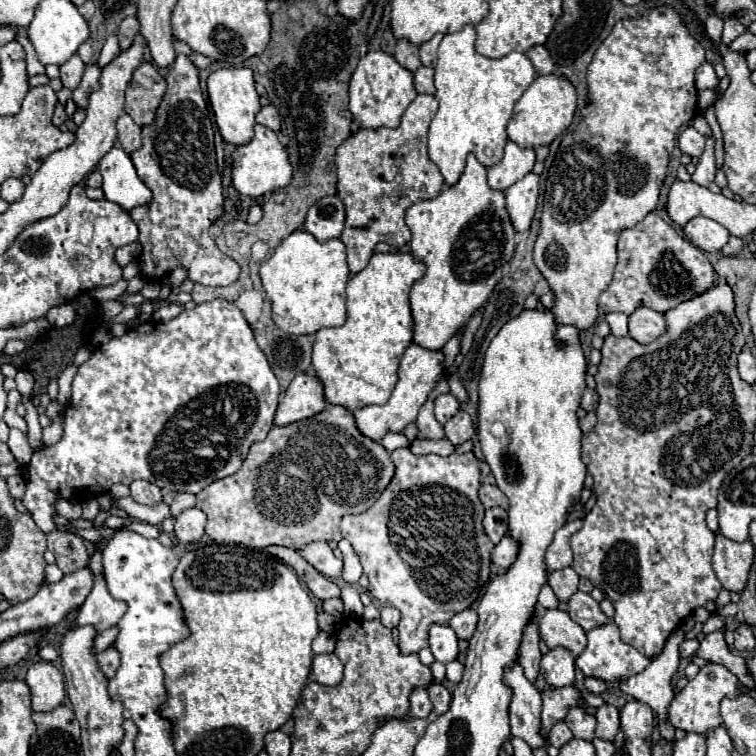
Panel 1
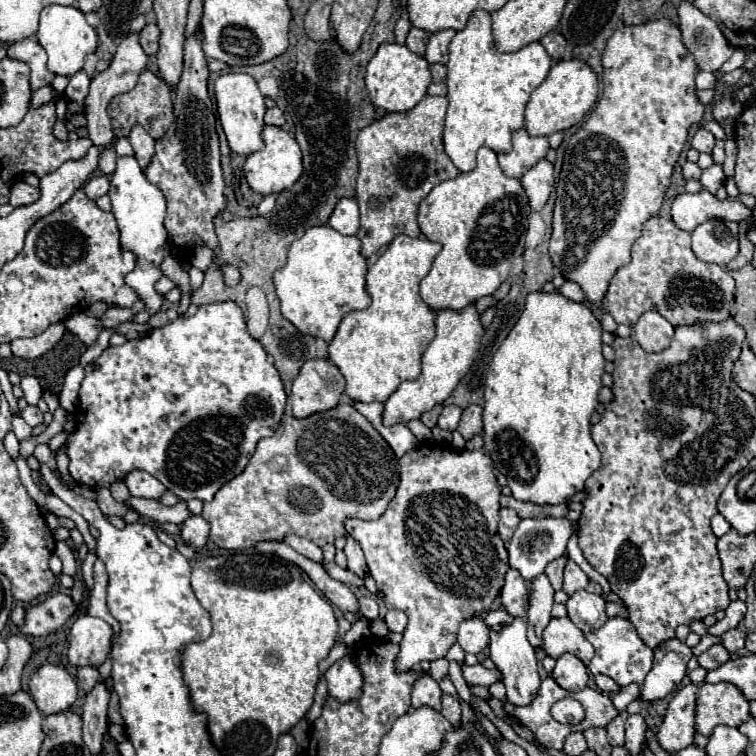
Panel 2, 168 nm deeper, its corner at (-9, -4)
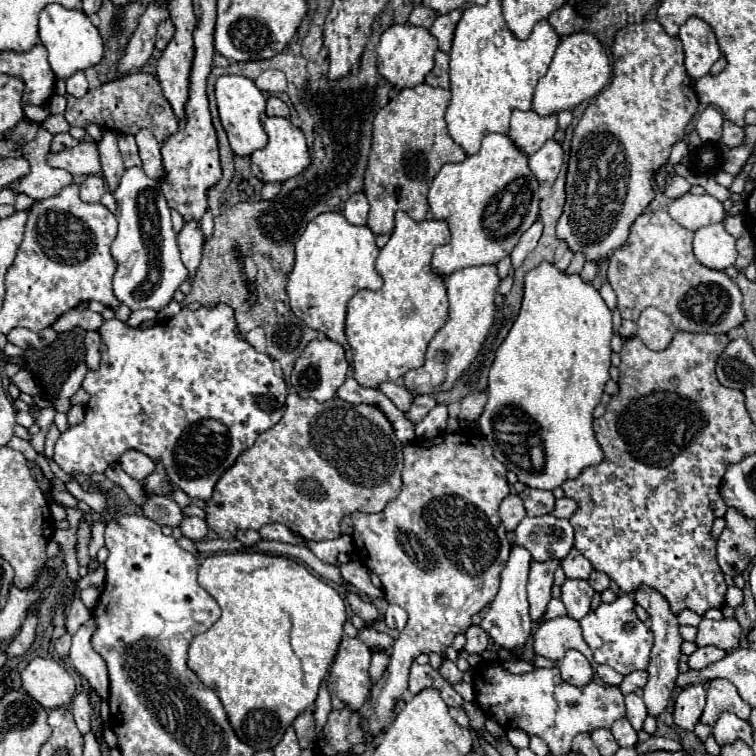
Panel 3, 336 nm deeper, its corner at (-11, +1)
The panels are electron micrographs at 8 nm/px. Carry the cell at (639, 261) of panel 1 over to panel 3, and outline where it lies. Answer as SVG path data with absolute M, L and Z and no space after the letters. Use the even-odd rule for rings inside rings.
M666 211L642 213L630 231L630 243L608 263L608 283L618 295L622 319L638 321L646 307L664 311L680 331L728 333L742 325L742 293L726 271L704 267L692 253L692 231L676 223Z

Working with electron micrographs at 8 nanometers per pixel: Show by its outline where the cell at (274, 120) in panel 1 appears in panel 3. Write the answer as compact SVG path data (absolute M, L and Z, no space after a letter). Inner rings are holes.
M270 97L268 105L266 105L266 115L268 117L272 117L272 115L276 115L276 117L288 117L288 107L286 107L286 103L282 99Z

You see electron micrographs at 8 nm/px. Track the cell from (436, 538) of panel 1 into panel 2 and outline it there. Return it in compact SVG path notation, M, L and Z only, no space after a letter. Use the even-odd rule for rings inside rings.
M422 444L422 446L406 452L400 458L400 486L398 486L398 492L392 498L388 510L378 520L372 520L372 522L358 520L358 518L352 518L352 520L346 522L346 532L362 546L362 552L364 552L366 564L368 564L368 574L376 580L378 590L382 590L386 594L386 598L384 598L386 608L388 610L390 608L402 610L408 616L408 626L404 630L404 638L400 642L400 652L396 656L396 672L408 672L422 660L432 662L432 660L444 658L446 652L450 650L450 646L456 642L456 632L458 632L460 622L468 620L468 618L474 618L474 616L480 616L484 610L488 610L492 606L494 598L498 596L500 588L504 586L504 576L506 576L510 566L508 566L506 546L504 546L502 538L498 536L498 520L500 520L500 516L498 516L500 502L498 500L500 500L500 486L498 486L498 480L494 476L492 458L490 458L486 448L480 448L480 450L452 450L452 448L440 446L440 444Z

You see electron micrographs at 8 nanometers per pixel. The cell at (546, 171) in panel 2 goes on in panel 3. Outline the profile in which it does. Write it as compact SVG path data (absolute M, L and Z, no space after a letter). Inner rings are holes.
M550 139L544 143L542 149L538 149L534 155L528 157L528 165L532 169L532 175L546 185L554 185L560 167L562 167L562 147Z

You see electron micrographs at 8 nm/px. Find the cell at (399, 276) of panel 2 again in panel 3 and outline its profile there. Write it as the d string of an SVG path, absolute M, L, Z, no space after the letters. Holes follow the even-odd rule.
M404 211L396 213L396 227L390 235L390 241L380 251L376 259L376 271L384 279L380 291L358 291L348 301L346 311L346 339L354 351L354 379L370 389L380 387L388 381L398 381L406 371L418 369L424 365L424 353L430 339L444 327L448 321L448 297L444 279L434 275L430 269L432 253L438 245L446 245L450 241L450 231L444 221L422 221L414 223Z

